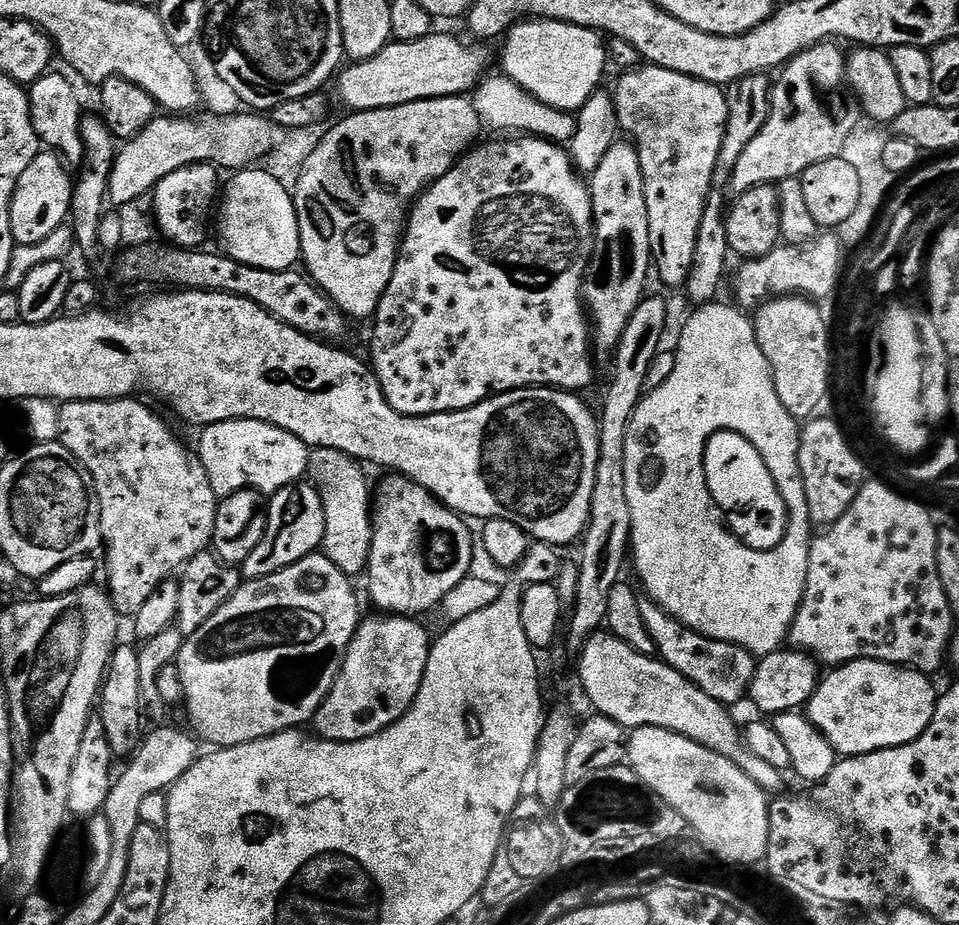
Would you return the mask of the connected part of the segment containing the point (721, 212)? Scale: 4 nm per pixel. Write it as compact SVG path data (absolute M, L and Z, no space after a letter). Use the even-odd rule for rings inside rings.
M767 75L747 76L738 82L727 85L728 98L728 133L724 135L722 150L718 154L718 162L714 166L713 190L708 195L708 201L702 214L702 222L698 226L698 238L694 246L694 262L690 266L688 281L683 286L683 291L688 292L688 300L692 306L711 304L717 299L720 292L720 283L728 272L728 256L730 249L726 238L726 200L720 193L728 188L730 178L734 174L734 166L738 166L738 158L742 158L742 152L750 142L762 130L762 126L768 117L768 97L770 95L770 80Z

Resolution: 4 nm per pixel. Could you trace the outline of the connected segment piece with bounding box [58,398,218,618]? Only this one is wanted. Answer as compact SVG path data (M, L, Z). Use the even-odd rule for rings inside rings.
M125 398L122 400L70 400L59 405L60 409L60 421L58 422L58 430L60 431L60 435L58 437L58 443L61 444L66 450L70 450L70 454L74 459L76 459L81 468L84 469L90 483L92 486L92 490L94 493L94 502L100 508L100 538L102 541L102 549L104 548L104 560L102 556L102 568L108 571L108 584L106 583L106 591L108 597L112 599L112 605L114 606L114 610L116 611L117 617L124 618L124 616L128 616L128 618L135 617L136 612L138 610L142 610L142 606L146 606L146 598L150 598L150 594L154 593L164 584L164 581L173 579L174 574L179 573L181 569L183 569L184 565L188 563L190 558L194 558L199 552L205 551L212 543L212 530L214 528L214 514L216 513L216 506L218 503L218 497L214 494L214 486L210 486L210 478L206 478L206 470L202 466L202 462L200 461L199 455L192 454L192 456L188 456L188 452L183 448L182 445L176 441L176 436L171 432L170 429L167 428L166 425L163 424L162 421L159 420L158 417L155 416L154 413L151 412L150 409L147 408L146 405L143 404L143 399L140 398Z

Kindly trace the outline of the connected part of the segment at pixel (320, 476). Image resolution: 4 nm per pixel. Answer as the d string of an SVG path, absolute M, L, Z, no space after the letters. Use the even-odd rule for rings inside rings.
M329 448L313 449L309 455L309 473L313 475L323 500L323 542L321 553L330 558L349 578L360 577L367 571L372 545L372 492L362 472L363 467L342 451Z

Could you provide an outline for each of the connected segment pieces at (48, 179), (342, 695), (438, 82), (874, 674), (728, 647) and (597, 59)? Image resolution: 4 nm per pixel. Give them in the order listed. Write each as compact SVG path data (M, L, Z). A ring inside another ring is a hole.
M51 150L36 153L34 162L26 166L14 190L10 222L17 245L40 243L66 224L71 210L73 177L68 177L65 161ZM65 168L65 169L64 169Z
M376 614L373 620L365 619L348 646L348 653L340 663L340 673L336 675L328 697L321 702L320 709L316 711L315 735L325 740L350 742L378 734L386 730L386 726L398 722L398 718L402 718L402 714L412 705L418 694L426 670L429 647L430 636L428 640L427 630L415 619L391 614Z
M439 32L426 38L418 38L414 42L389 42L381 52L374 54L374 58L349 63L347 65L349 68L345 67L334 80L341 102L352 112L369 112L379 108L402 106L419 100L433 100L443 96L462 96L471 93L485 75L484 67L488 64L488 52L484 48L487 47L476 42L463 44L456 36L447 36L446 33Z
M852 660L848 664L833 667L829 672L832 673L830 673L829 676L827 673L827 675L825 675L823 679L817 683L816 689L807 702L806 715L808 721L811 722L811 724L813 724L813 726L815 726L815 728L817 728L817 730L819 730L819 732L825 736L825 738L827 738L827 740L830 742L830 746L834 746L834 750L841 757L847 758L849 756L865 756L866 754L877 752L883 748L897 748L903 744L909 744L910 742L914 742L917 738L919 738L920 735L923 734L930 726L932 715L936 709L938 692L937 689L932 689L932 684L930 681L928 681L931 679L929 679L925 673L918 672L914 668L905 668L902 664L887 664L881 660Z
M647 594L640 596L638 610L642 620L646 622L646 630L650 630L650 638L654 638L656 656L669 664L678 674L682 674L698 690L710 694L717 702L725 706L733 706L748 695L748 687L754 680L757 657L745 650L740 644L731 644L725 640L715 640L709 636L698 634L694 629L676 620L670 613L659 608Z
M544 17L523 20L508 32L503 44L503 73L544 105L565 112L580 110L599 89L604 70L608 68L603 37L591 28L561 20Z

